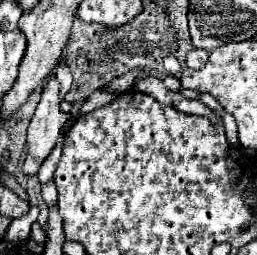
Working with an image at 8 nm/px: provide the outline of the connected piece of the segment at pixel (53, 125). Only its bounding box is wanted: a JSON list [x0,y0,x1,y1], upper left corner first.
[24,77,68,175]

